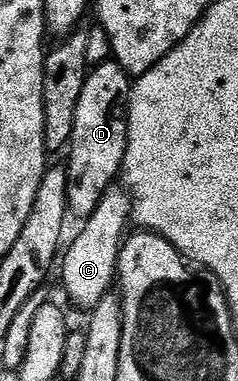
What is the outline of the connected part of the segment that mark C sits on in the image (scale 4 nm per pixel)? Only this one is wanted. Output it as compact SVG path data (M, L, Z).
M111 187L107 191L96 211L84 222L84 227L75 237L70 247L63 252L58 267L62 287L67 297L80 309L92 309L98 306L107 295L111 285L115 284L118 268L118 255L125 234L128 213L131 214L132 201L123 188Z

